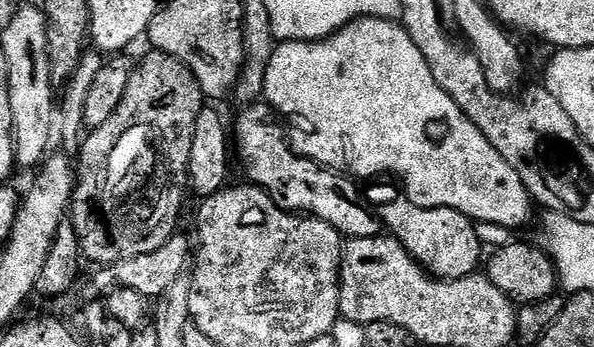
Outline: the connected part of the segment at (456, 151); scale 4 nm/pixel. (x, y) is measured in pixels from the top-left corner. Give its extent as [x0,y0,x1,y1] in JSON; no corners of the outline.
[262,17,532,231]

